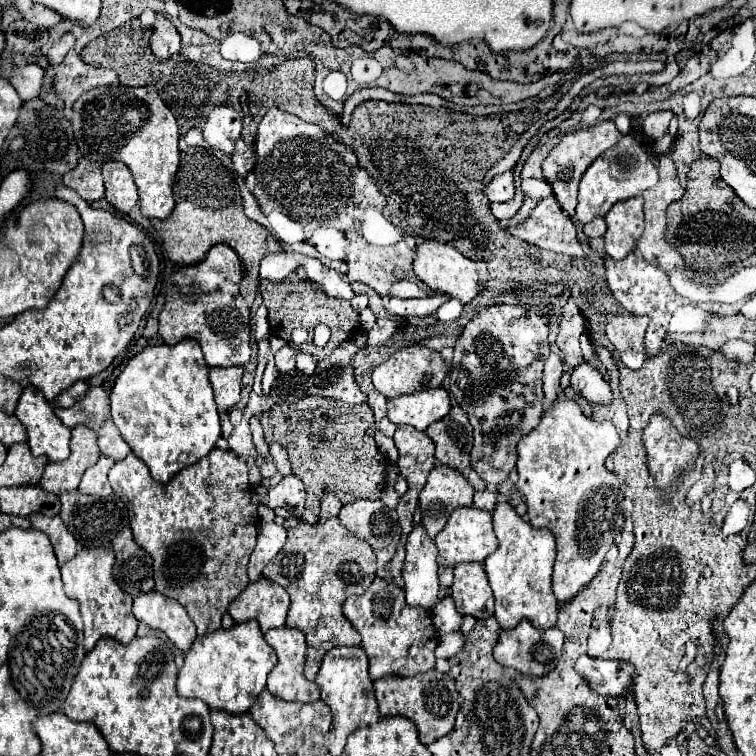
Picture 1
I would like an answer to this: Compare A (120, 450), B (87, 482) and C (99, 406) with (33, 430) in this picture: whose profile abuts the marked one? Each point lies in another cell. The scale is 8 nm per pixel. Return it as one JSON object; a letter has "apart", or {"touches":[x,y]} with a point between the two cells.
{"A":"apart","B":"apart","C":{"touches":[60,419]}}

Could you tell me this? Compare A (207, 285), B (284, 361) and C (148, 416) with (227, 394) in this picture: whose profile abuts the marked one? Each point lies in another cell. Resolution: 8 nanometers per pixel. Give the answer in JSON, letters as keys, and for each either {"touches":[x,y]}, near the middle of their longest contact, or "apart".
{"A":{"touches":[225,367]},"B":"apart","C":{"touches":[212,389]}}

